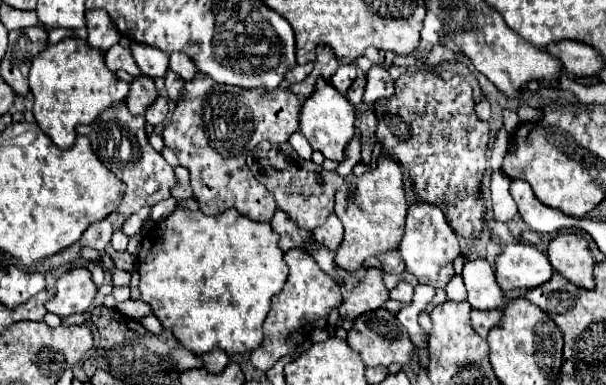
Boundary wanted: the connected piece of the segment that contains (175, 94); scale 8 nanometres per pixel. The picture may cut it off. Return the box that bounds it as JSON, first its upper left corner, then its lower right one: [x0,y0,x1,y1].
[166,71,184,101]

